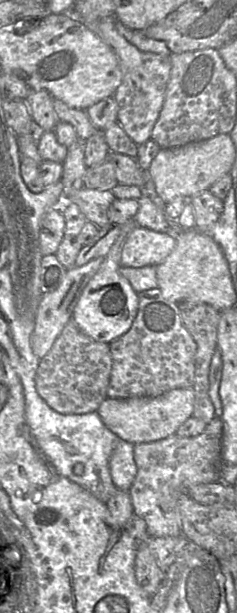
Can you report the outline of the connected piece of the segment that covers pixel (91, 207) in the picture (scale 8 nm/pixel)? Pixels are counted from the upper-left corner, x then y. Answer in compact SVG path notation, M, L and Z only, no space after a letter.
M82 187L66 200L75 203L85 218L100 229L110 224L108 209L115 199L111 190L100 191Z

